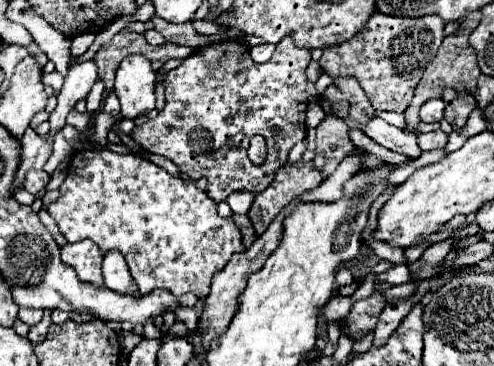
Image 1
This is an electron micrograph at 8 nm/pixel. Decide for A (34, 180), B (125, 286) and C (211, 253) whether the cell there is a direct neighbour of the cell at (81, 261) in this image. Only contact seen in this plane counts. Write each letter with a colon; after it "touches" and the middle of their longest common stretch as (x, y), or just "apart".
A: apart
B: touches (101, 269)
C: touches (90, 240)

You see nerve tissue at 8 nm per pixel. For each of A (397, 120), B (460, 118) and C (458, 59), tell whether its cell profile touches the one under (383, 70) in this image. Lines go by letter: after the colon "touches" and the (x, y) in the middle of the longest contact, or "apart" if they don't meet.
A: touches (388, 111)
B: apart
C: touches (422, 74)

